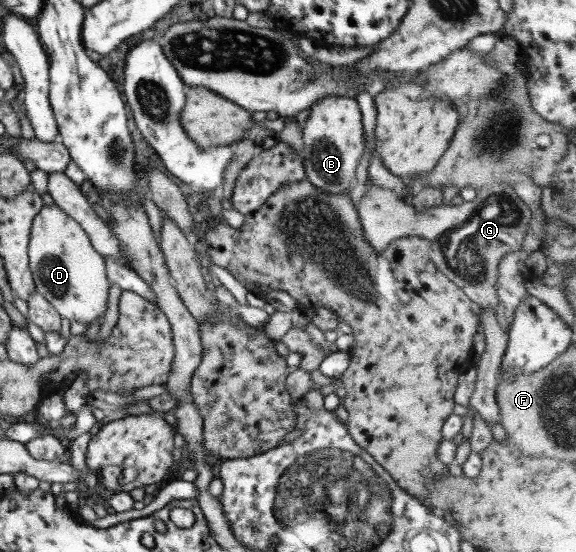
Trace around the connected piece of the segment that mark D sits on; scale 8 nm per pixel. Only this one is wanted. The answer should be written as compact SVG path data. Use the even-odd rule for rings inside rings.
M42 204L32 218L27 258L35 290L60 317L83 323L87 327L98 321L98 317L103 317L109 287L104 256L92 248L78 222L58 206Z

